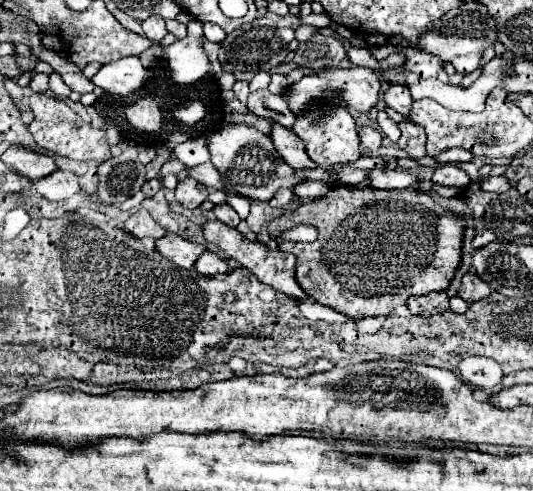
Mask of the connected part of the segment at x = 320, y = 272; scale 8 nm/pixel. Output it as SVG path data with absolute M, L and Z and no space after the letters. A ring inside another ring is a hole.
M346 185L332 187L324 197L296 207L292 213L284 213L270 221L268 231L278 241L280 251L290 251L298 257L298 283L308 297L332 307L352 319L362 317L386 317L396 307L406 305L412 295L428 295L432 291L446 291L454 279L454 273L462 261L462 239L466 221L450 215L428 193L418 189L384 191L384 189L350 189ZM296 225L314 225L318 237L312 243L278 241L278 235Z

